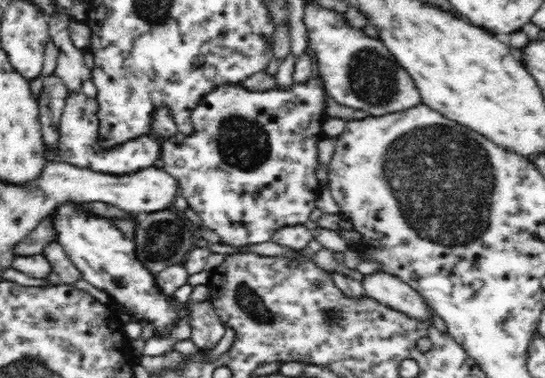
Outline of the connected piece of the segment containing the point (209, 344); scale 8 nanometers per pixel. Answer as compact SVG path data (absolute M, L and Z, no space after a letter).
M189 298L182 303L182 310L186 310L184 320L190 328L189 339L197 347L214 348L222 338L225 328L221 325L221 319L210 298L198 302Z

